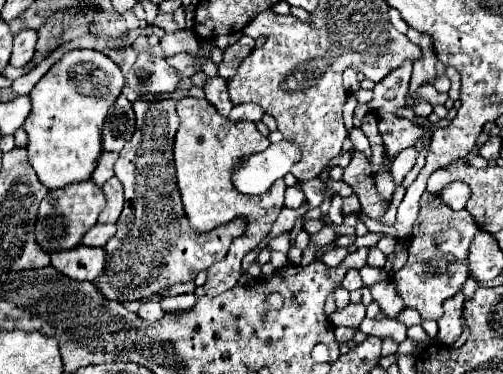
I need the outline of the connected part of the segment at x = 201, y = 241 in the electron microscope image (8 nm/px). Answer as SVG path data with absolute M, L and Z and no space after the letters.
M137 100L133 110L137 116L133 138L123 146L115 162L115 176L125 188L125 208L117 220L115 236L105 246L105 270L95 280L97 290L107 300L121 304L149 300L173 284L195 280L197 272L223 260L231 242L247 228L243 216L203 234L191 228L175 178L173 140L179 128L175 100Z

